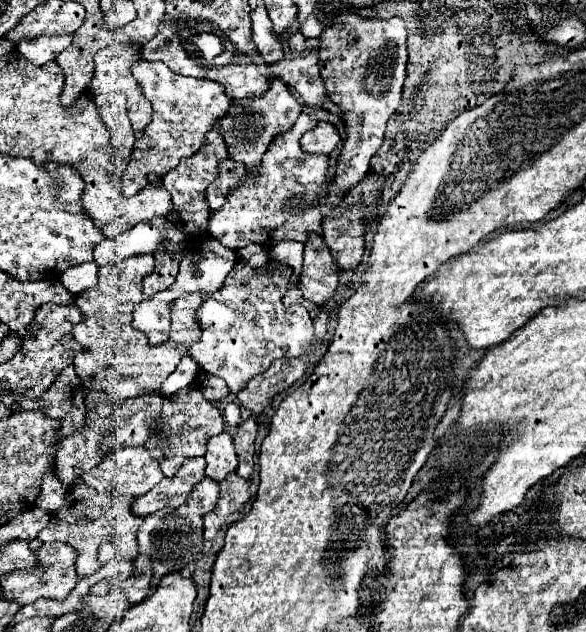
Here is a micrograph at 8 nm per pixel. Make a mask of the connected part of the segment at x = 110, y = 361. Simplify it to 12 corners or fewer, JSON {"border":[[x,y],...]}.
{"border":[[151,254],[101,266],[75,298],[73,366],[115,400],[157,390],[199,338],[203,292],[151,346],[131,326]]}

